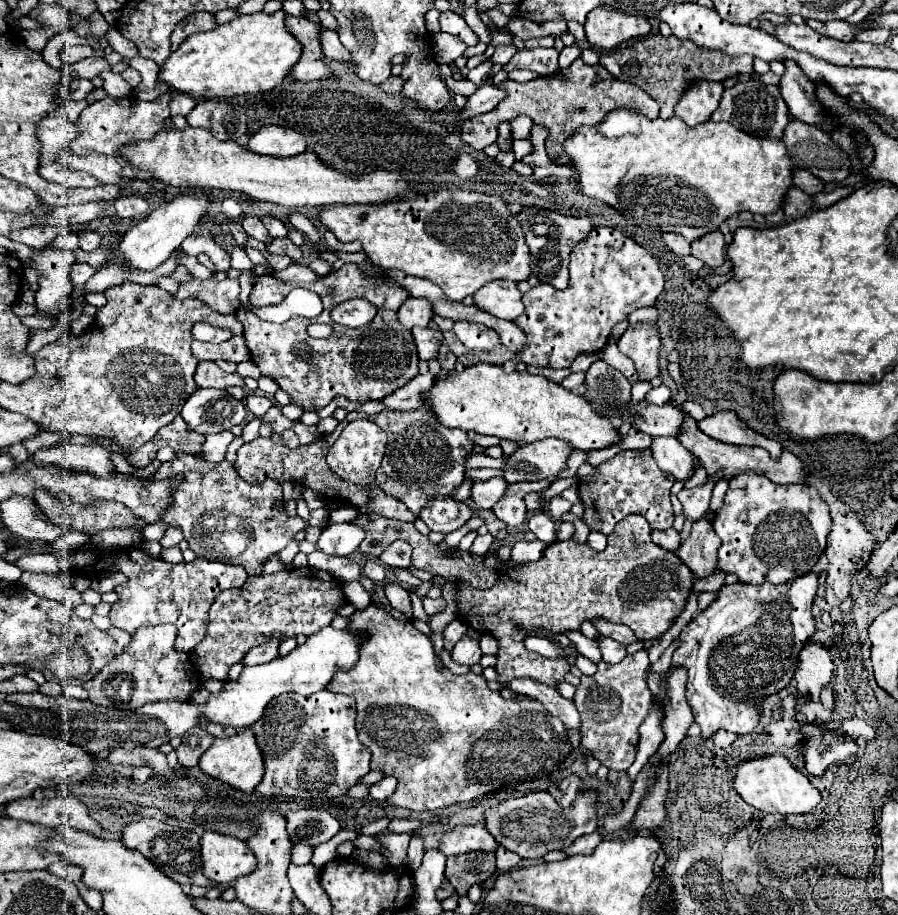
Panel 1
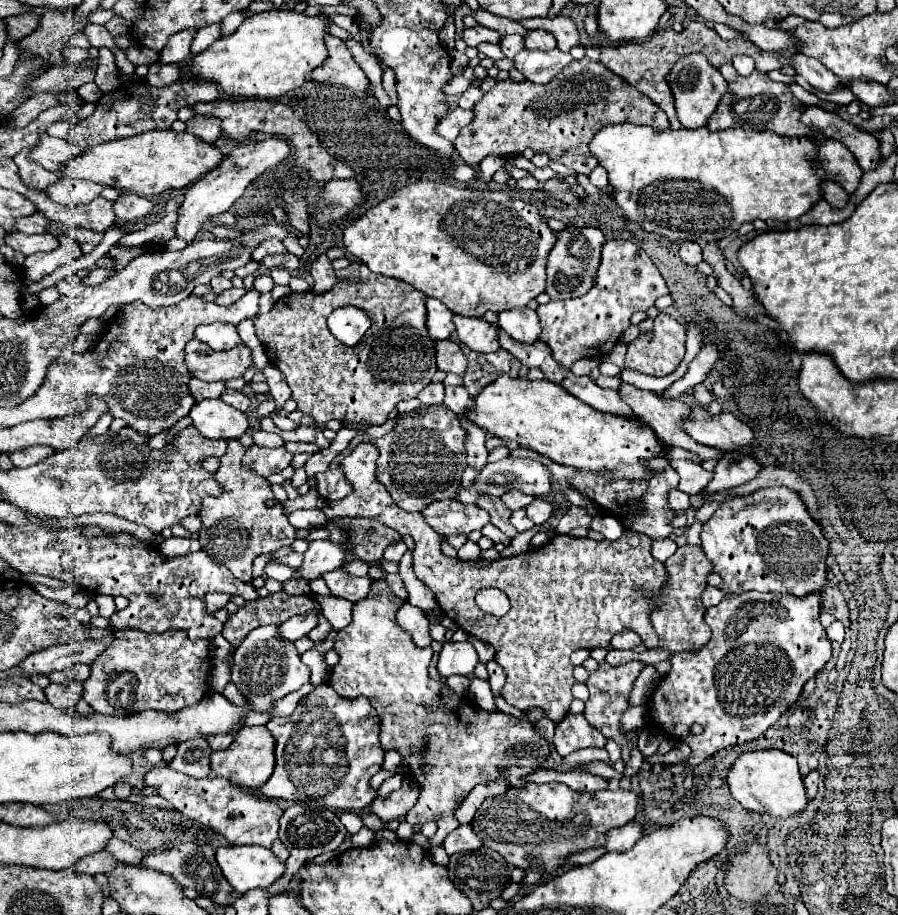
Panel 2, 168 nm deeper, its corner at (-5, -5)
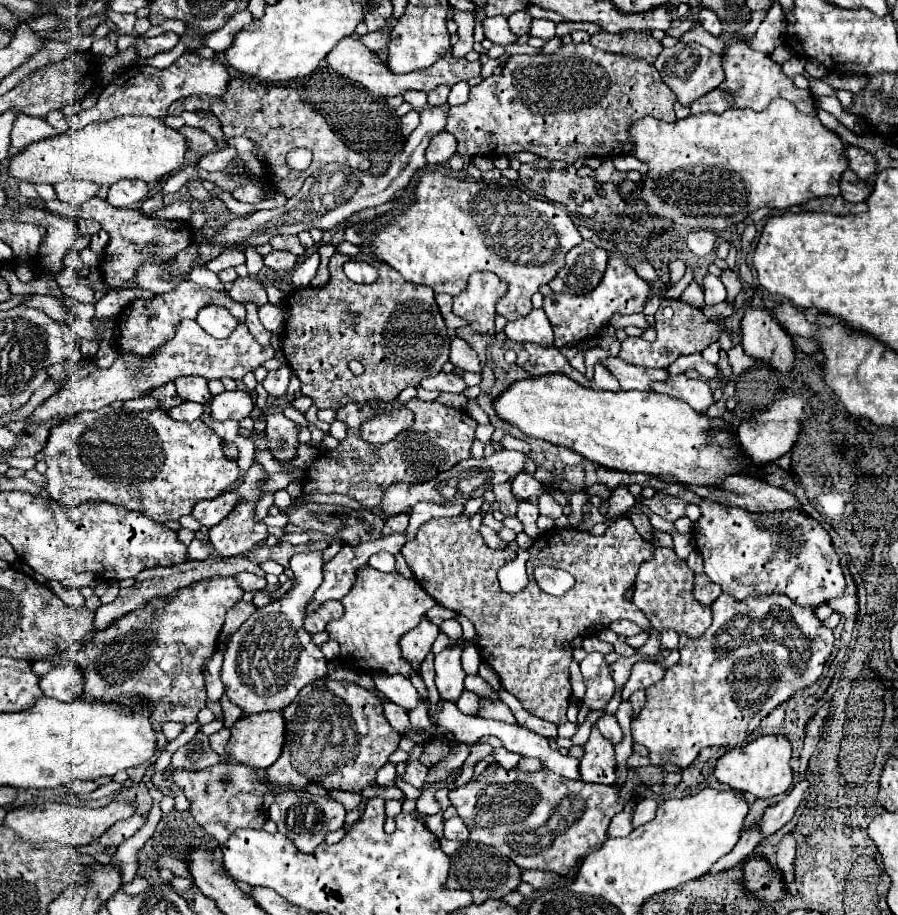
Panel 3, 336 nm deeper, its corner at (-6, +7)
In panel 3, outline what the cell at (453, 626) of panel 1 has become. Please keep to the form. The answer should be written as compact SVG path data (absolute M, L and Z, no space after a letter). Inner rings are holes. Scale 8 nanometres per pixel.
M459 639L457 645L445 647L441 653L435 655L435 685L439 695L447 701L457 701L463 691L465 673L461 669L461 653L465 649L465 641Z

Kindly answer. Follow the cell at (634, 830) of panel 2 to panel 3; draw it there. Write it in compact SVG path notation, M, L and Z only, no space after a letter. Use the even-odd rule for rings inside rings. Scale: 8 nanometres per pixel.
M641 799L637 801L635 805L635 811L633 811L633 819L631 819L631 825L633 827L641 827L649 821L655 819L655 809L657 809L657 801L655 799Z

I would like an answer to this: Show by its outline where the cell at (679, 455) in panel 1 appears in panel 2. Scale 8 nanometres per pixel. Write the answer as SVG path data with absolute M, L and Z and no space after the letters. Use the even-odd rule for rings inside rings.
M670 461L670 467L680 475L678 491L686 495L698 495L706 491L708 483L712 481L712 473L692 461Z

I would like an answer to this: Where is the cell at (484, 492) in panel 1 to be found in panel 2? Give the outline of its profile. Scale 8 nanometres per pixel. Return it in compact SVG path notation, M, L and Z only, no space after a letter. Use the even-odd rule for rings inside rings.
M508 491L502 495L502 501L506 503L508 509L516 511L516 509L522 509L522 507L528 507L536 497L532 495L526 495L526 493L520 493L520 491Z

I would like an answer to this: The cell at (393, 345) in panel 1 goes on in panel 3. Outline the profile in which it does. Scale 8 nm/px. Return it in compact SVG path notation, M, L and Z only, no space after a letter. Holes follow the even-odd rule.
M337 253L337 255L331 257L331 279L329 279L327 285L323 285L323 287L301 287L301 289L295 289L295 291L285 299L287 321L283 323L283 331L281 331L281 347L283 347L281 351L283 351L283 355L285 355L287 363L289 363L289 367L293 369L293 373L295 373L295 375L299 377L299 381L301 381L301 393L307 395L307 397L311 397L311 399L313 399L313 405L315 405L317 409L339 409L339 407L345 407L347 403L391 403L405 387L409 387L409 385L417 387L423 379L437 375L437 373L441 371L443 363L449 361L449 343L451 343L451 337L447 335L447 327L445 327L445 323L443 323L443 319L441 319L441 313L439 313L439 307L437 307L437 303L435 303L435 299L433 299L433 295L435 295L433 289L429 289L429 287L425 287L425 285L409 283L409 281L405 281L397 271L393 271L387 263L375 259L375 257L367 255L367 253L361 253L361 255L363 255L363 261L367 261L369 265L373 265L373 267L379 271L379 279L377 279L375 283L371 283L371 285L357 285L357 283L349 281L349 279L345 277L345 273L343 273L343 263L345 263L347 259L355 259L355 257L347 257L347 255ZM349 315L357 315L357 317L359 317L359 319L355 321L355 325L349 325ZM353 359L357 359L357 361L365 367L365 371L363 371L361 375L353 375L353 373L351 373L349 361L353 361Z

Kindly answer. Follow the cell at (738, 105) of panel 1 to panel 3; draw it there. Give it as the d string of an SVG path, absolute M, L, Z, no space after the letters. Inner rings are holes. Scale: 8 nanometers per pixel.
M735 41L723 51L723 69L725 69L725 81L707 93L705 97L691 103L691 113L723 113L727 109L739 109L749 107L755 111L763 111L769 107L773 99L787 99L791 101L799 111L805 115L815 115L815 99L809 89L797 89L791 79L787 79L781 73L781 67L769 57L755 49L751 49L745 41Z

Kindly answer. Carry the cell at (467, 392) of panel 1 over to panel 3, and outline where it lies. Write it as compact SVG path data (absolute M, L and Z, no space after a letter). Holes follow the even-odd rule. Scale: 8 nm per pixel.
M549 373L541 377L519 379L509 385L497 399L493 399L495 413L509 425L523 431L527 437L543 439L559 447L573 449L585 459L613 471L623 473L647 473L663 481L687 483L687 485L715 485L731 473L749 473L751 465L739 453L733 433L727 425L715 425L713 419L693 411L685 401L669 395L645 393L645 391L599 391L587 389L563 373Z

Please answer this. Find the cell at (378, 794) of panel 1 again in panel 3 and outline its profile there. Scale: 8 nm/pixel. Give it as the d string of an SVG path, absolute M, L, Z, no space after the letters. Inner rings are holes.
M387 763L385 767L379 769L379 773L377 773L377 783L379 783L379 785L393 785L393 781L395 781L395 765Z

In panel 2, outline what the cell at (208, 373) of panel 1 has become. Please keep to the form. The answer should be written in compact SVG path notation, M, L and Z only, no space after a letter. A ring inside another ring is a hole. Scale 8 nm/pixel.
M190 379L188 381L188 391L190 395L196 399L196 401L202 401L202 399L218 399L222 395L222 391L226 389L224 383L206 383L206 381L200 381L200 379Z

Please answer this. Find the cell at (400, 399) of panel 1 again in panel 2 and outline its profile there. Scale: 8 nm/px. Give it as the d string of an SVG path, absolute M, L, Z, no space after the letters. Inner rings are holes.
M430 383L428 389L422 389L418 393L418 399L424 405L442 405L442 401L444 401L444 385L442 383Z

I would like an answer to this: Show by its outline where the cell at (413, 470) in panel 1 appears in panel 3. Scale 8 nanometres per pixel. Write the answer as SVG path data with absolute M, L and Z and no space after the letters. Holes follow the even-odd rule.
M413 399L407 403L413 413L413 427L395 437L385 445L369 445L361 439L361 425L385 408L373 408L369 403L349 403L337 409L336 419L347 426L347 437L329 453L317 457L305 475L303 491L311 493L341 493L359 501L363 507L371 509L381 503L385 489L393 483L417 483L437 477L439 469L449 471L463 459L469 459L469 449L475 439L477 421L471 419L463 409L451 409L435 401Z

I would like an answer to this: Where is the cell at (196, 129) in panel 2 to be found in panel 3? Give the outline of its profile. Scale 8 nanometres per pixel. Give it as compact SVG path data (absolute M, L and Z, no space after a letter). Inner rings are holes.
M185 125L179 131L185 135L185 139L189 143L189 149L193 149L197 155L207 155L209 151L215 151L215 147L217 147L217 141L199 127Z

